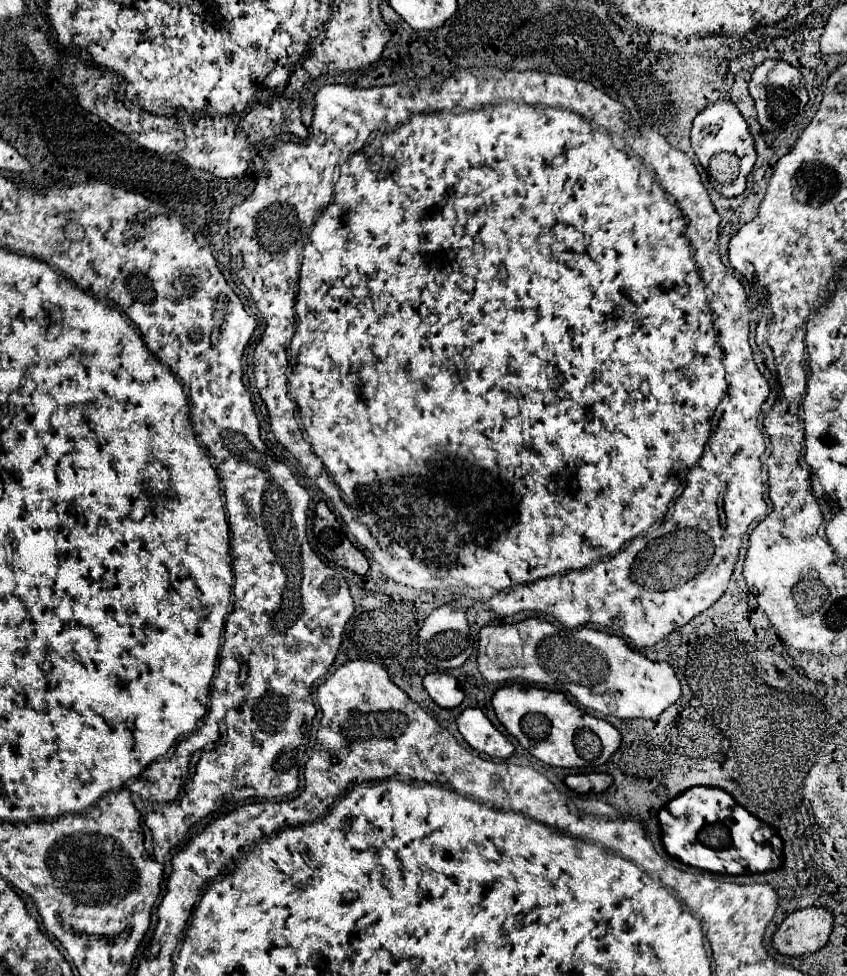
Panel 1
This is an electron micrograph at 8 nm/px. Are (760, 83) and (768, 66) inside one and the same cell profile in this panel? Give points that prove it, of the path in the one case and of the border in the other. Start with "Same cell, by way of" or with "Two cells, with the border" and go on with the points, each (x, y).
Same cell, by way of (761, 75)

